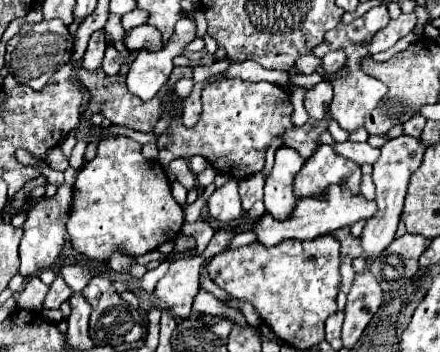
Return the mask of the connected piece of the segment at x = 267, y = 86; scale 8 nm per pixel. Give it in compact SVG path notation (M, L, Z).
M223 79L223 81L217 81L217 83L205 85L203 93L201 93L201 101L203 101L203 111L199 115L199 121L195 123L195 127L185 127L181 115L173 113L177 107L179 109L183 107L183 99L177 93L167 95L165 111L169 113L171 123L169 123L167 131L157 139L159 141L157 147L159 147L159 163L161 165L167 165L177 157L189 159L193 155L201 155L213 165L213 169L217 173L229 175L233 179L245 179L245 177L249 177L253 173L259 173L263 169L265 151L275 137L281 137L283 145L293 147L303 159L309 159L315 153L315 149L321 145L319 137L327 131L329 121L331 121L331 115L327 111L327 115L323 119L309 119L303 127L293 125L293 121L291 121L293 105L291 105L291 99L289 99L289 91L285 87L279 87L279 85L273 85L273 83L251 83L251 81L243 81L243 79Z

